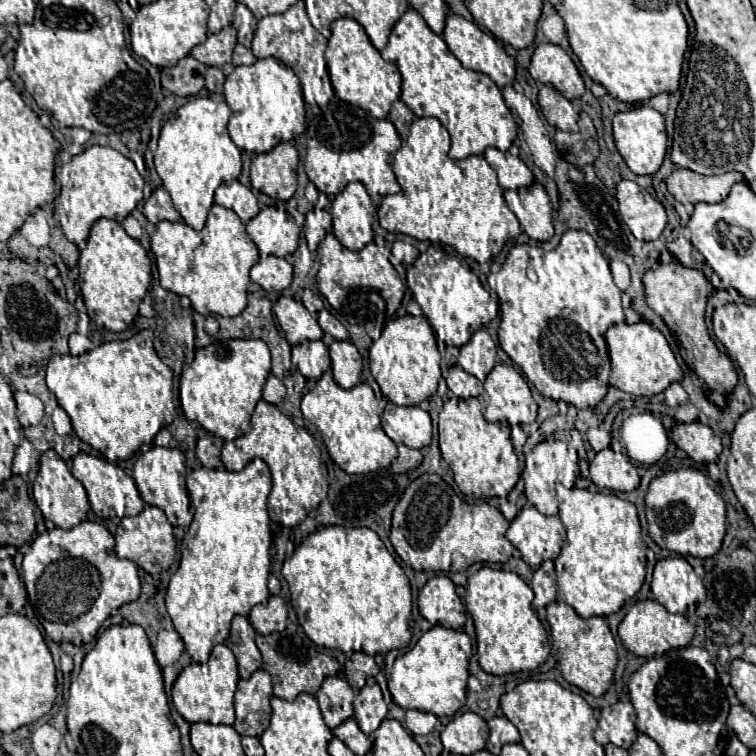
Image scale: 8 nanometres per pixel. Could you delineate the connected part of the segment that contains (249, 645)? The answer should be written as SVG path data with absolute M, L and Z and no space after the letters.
M235 616L231 622L231 636L227 638L227 646L237 658L239 664L239 676L249 678L255 670L261 668L261 654L255 646L255 636L257 632L249 624L245 616Z

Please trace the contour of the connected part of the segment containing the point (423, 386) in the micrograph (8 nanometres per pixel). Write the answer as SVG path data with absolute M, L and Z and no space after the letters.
M425 316L397 318L383 328L379 340L369 348L369 368L383 396L387 396L397 406L415 406L429 400L437 392L437 382L441 378L441 355L429 322Z

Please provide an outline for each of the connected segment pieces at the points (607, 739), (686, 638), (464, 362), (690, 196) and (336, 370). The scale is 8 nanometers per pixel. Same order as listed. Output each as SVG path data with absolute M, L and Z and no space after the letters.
M615 702L601 710L599 728L595 732L597 744L615 744L627 750L637 736L639 732L635 728L635 710L631 702Z
M639 600L639 602L635 602L619 624L621 644L627 650L631 650L635 656L643 656L643 658L653 658L653 656L663 654L671 648L689 646L693 634L695 634L695 626L685 616L667 612L657 600Z
M485 328L477 330L471 340L461 348L459 364L465 372L473 374L479 382L485 382L487 374L493 370L497 358L497 346Z
M677 168L667 178L667 190L679 202L721 202L727 198L733 184L745 182L739 172L727 172L721 176L703 176L687 168Z
M345 340L345 342L333 342L329 346L329 354L331 354L331 370L333 370L333 378L341 388L353 388L359 384L359 376L361 376L361 354L357 352L355 344Z

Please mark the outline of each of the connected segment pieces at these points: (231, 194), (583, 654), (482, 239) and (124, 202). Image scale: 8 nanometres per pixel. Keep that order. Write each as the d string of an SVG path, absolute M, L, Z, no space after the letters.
M239 180L233 184L223 184L215 190L215 204L233 210L243 224L247 224L253 216L259 214L259 202L253 192L243 186Z
M557 600L547 606L547 622L551 628L551 644L555 648L563 678L591 696L605 694L613 682L613 672L617 664L615 638L605 618L593 616L589 620L583 620L575 614L575 610L569 604L565 604L563 600Z
M415 118L413 124L411 124L409 138L403 142L403 146L401 146L401 148L395 152L395 156L393 156L393 172L395 172L395 178L397 178L397 182L399 182L399 186L401 186L401 192L383 198L383 202L381 202L381 206L379 206L379 212L377 212L379 224L381 224L387 232L407 234L407 236L413 236L413 238L417 238L417 240L429 240L429 242L447 244L447 246L455 248L461 256L469 256L469 258L477 260L479 264L485 264L485 262L489 262L491 258L495 258L495 256L503 250L503 246L507 244L507 240L513 240L513 238L517 238L517 236L521 234L519 220L517 220L517 216L507 208L507 204L505 204L505 200L503 200L503 188L497 184L497 174L495 174L495 170L487 164L487 160L485 160L483 156L469 156L469 158L465 158L465 160L451 160L451 158L447 156L447 152L449 152L449 134L447 134L445 126L443 126L437 118Z
M91 146L77 156L71 156L66 149L58 154L56 168L61 172L54 170L55 183L59 184L60 189L55 200L57 202L53 203L55 218L59 220L67 240L79 246L87 240L95 220L111 218L121 222L143 201L145 181L139 176L135 164L109 146Z

